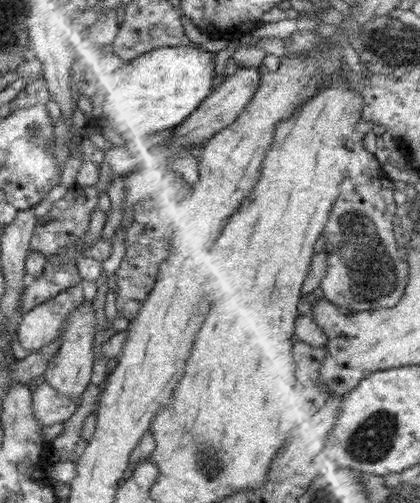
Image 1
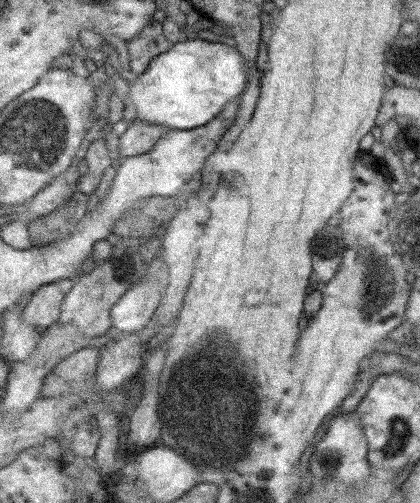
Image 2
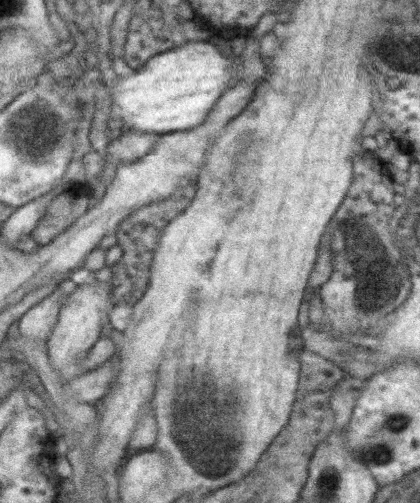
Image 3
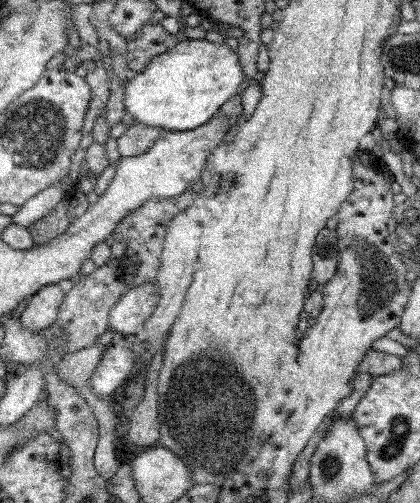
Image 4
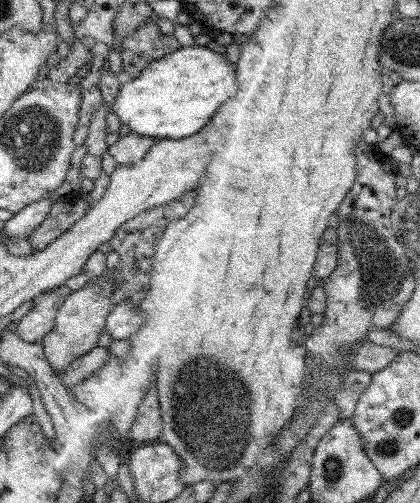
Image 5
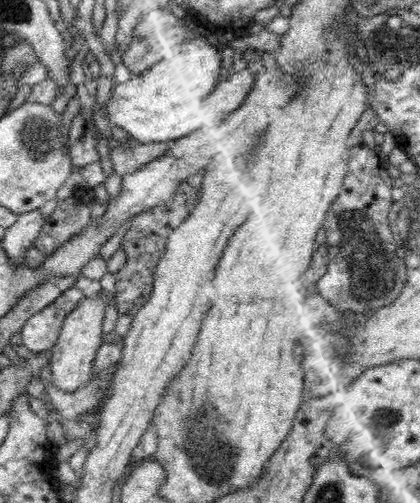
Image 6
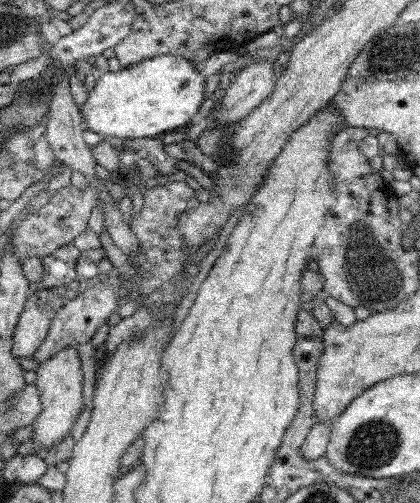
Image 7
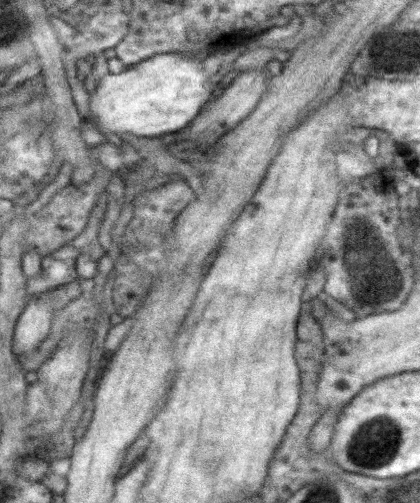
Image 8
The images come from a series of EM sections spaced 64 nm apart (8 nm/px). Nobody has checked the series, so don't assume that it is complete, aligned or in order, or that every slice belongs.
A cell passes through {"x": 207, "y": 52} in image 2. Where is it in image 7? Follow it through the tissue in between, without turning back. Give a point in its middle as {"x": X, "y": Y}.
{"x": 157, "y": 96}

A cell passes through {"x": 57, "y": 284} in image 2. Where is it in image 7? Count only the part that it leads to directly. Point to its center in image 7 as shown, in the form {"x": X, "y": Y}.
{"x": 41, "y": 305}

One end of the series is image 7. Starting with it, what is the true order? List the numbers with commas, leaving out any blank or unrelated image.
7, 8, 1, 6, 3, 5, 4, 2

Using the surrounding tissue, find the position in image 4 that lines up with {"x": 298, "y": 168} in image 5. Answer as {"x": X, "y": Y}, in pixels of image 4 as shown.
{"x": 295, "y": 174}

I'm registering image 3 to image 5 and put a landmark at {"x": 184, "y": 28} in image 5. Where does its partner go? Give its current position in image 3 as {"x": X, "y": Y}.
{"x": 187, "y": 22}

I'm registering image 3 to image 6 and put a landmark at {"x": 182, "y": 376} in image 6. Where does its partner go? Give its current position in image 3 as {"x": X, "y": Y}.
{"x": 178, "y": 369}

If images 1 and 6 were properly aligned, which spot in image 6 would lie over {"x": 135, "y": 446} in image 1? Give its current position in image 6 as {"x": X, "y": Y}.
{"x": 136, "y": 448}

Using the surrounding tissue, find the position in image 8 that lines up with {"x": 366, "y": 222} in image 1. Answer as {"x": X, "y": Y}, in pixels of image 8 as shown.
{"x": 369, "y": 227}

